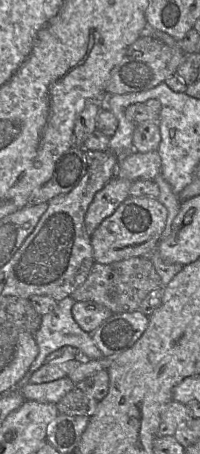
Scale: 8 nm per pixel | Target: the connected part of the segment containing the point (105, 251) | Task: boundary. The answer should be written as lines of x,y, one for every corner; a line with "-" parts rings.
127,197
90,235
94,262
110,264
132,257
148,256
156,249
161,239
166,218
167,209
156,198

